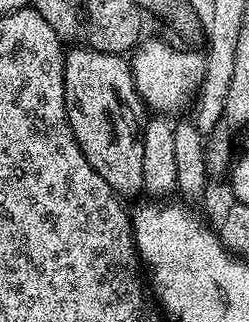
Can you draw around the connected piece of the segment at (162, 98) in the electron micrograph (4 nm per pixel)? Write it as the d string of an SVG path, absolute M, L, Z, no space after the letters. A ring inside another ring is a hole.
M143 42L132 55L134 84L138 95L149 110L150 107L154 110L151 112L174 117L177 111L182 111L190 102L189 107L195 102L201 89L203 58L200 55L177 51L170 43L145 43Z

